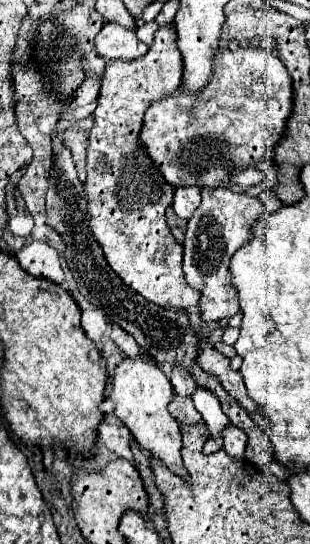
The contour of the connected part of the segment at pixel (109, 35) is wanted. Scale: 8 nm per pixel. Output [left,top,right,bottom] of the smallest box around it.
[96,21,148,59]

